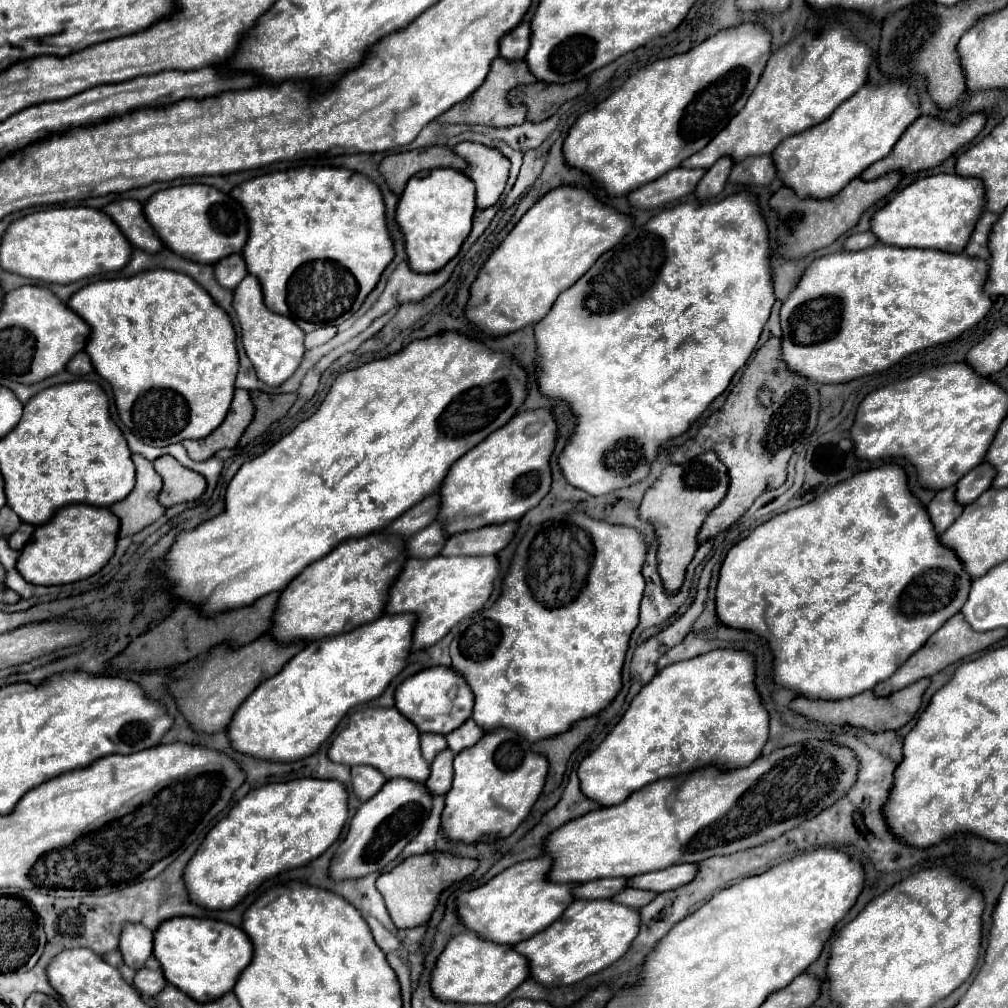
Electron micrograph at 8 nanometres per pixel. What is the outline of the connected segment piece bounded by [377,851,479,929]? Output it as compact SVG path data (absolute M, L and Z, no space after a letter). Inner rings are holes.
M423 853L423 855L411 855L403 863L399 863L393 871L379 875L377 879L377 889L381 891L385 905L389 909L389 915L395 923L397 929L407 929L407 927L417 927L425 923L433 909L437 907L439 893L447 889L453 881L459 881L467 875L471 875L477 869L477 859L471 857L459 857L451 853Z

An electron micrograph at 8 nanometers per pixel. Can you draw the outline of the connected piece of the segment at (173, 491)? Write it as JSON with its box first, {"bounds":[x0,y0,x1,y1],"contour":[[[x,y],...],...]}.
{"bounds":[153,455,205,507],"contour":[[[163,455],[153,461],[155,471],[163,479],[163,489],[159,493],[159,503],[163,507],[171,507],[175,503],[193,501],[205,491],[205,479],[195,471],[183,467],[171,455]]]}

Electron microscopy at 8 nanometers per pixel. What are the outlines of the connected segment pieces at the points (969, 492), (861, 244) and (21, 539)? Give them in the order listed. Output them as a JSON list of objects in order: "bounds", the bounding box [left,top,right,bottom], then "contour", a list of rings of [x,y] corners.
[{"bounds":[955,463,995,505],"contour":[[[981,463],[975,469],[971,469],[959,483],[955,491],[955,499],[959,505],[973,503],[983,491],[987,491],[993,483],[995,469],[989,463]]]},{"bounds":[845,231,879,251],"contour":[[[867,231],[867,233],[857,233],[857,235],[847,237],[845,249],[849,249],[849,251],[859,251],[859,249],[873,247],[873,245],[877,245],[877,243],[879,243],[877,237],[875,237],[871,231]]]},{"bounds":[7,523,35,551],"contour":[[[21,523],[21,527],[19,527],[19,529],[17,529],[13,535],[9,535],[9,539],[7,539],[9,547],[13,547],[13,549],[21,551],[21,549],[23,549],[23,545],[25,545],[25,543],[31,539],[33,531],[35,531],[35,527],[33,527],[33,525]]]}]

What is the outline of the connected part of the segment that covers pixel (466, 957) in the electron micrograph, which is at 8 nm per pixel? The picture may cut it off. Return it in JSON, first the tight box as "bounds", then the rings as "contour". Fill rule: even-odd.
{"bounds":[431,931,529,1003],"contour":[[[471,931],[449,939],[431,971],[431,991],[435,999],[449,1003],[499,1003],[529,977],[529,965],[513,947],[487,943]]]}

